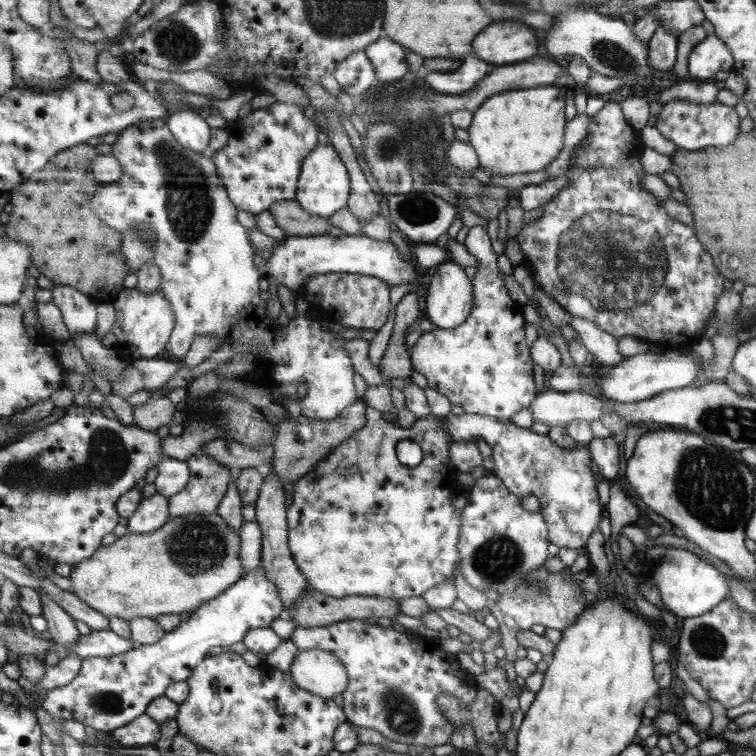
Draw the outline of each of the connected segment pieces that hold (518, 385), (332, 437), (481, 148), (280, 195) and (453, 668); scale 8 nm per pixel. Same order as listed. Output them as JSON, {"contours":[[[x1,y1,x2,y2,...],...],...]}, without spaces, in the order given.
{"contours":[[[478,225,470,228,463,244,478,262,473,280,473,310,464,323,456,328,444,330,433,325,430,330,423,331,412,346,413,370,423,374,430,388,444,394,452,404,461,406,465,413,488,415,510,421,516,412,520,412,522,408,528,408,530,400,536,398,532,350,528,350,528,344,524,338,522,310,518,310,520,306,510,298,504,286,504,276,496,264,496,253,492,250,492,242,486,227]],[[358,399,342,412,340,417,333,420,311,419,300,416,278,423,278,435,274,441,274,463,271,464,271,472,275,472,282,483,291,484,317,466,319,461,329,456,334,447,342,444,347,438,353,436,360,429,365,428,368,415,366,401]],[[552,86,544,88,534,87,528,90,509,90,488,97,480,108,473,113,472,125,468,128,469,143,476,150,479,158,479,168,494,174,515,175,520,173,534,173,545,170,564,148,564,100,566,96]],[[276,101,269,107,255,109,250,115,238,118,226,128,230,139,228,144,211,154,217,173,225,185,234,206,250,214,257,215,278,200,294,200,302,162,318,145,319,121,304,107,292,103]],[[348,620,336,622,328,626,314,626,314,628,296,627,290,640,300,650,322,649,336,655,348,675,348,686,342,692,344,705,342,710,348,716,348,721,360,728,368,728,379,732,382,736,401,744,420,745,430,749,436,746,450,744,450,736,456,727,442,714,442,706,439,696,442,693,450,693,458,699,460,705,470,705,476,700,476,682,472,676,464,674,460,664,456,662,456,656,452,653,440,650,440,646,432,644,430,640,424,640,424,636,414,636,414,632,408,634,406,640,400,642,400,636,395,629,382,627,382,625,364,624,360,620]]]}

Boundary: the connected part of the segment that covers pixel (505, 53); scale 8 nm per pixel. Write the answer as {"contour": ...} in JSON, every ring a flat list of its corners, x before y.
{"contour":[[494,21,474,38,473,54,497,67,512,65,535,57,540,38,522,22]]}

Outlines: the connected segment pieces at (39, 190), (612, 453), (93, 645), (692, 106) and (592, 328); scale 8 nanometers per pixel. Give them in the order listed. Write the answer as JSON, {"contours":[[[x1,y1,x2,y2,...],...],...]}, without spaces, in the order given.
{"contours":[[[87,143,63,150,61,153,57,153,56,156,46,164,43,170,34,173,28,181,23,182,21,185,18,185,16,189,12,189,8,192,10,195,10,202,12,203,12,212,9,216,9,223,6,225,6,236,14,239,14,241,20,241,29,247,33,259,33,266,40,271,40,276,46,276,55,286,70,285,71,287,77,288,79,291,85,292,96,302,114,303,118,296,120,296,122,289,124,289,124,279,126,279,126,276,129,276,131,272,127,267,127,260,123,253,124,234,110,228,110,226,106,226,106,223,98,218,98,214,93,208,94,193,98,192,98,188,101,186,101,183,98,182,98,179,93,174,93,159,98,157,98,155,100,155,100,153,97,152,96,146]],[[613,437,593,438,587,445,594,468,604,477,612,480,620,470,620,450]],[[112,629,93,630,86,636,78,636,72,654,80,659,90,657,108,658,124,654,132,650,137,644,131,638,122,638]],[[673,99,662,107,657,118,655,128,664,138,684,150,698,151,708,147,725,147,732,145,740,135,740,118,736,114,736,109,718,100,709,104,699,104,685,99]],[[568,311,566,314,570,316,570,326,578,332,582,343,599,365,614,368,622,359,626,359,619,351,618,339,615,336,604,332,590,320,572,315]]]}

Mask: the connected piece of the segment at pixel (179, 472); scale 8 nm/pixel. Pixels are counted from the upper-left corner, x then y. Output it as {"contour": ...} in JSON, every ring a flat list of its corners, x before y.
{"contour":[[164,456,157,468,159,474,154,485,161,496,174,497,189,485,192,472,188,462]]}

